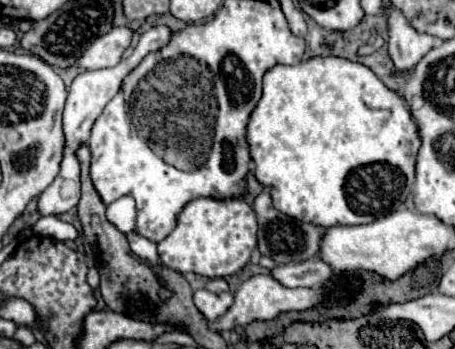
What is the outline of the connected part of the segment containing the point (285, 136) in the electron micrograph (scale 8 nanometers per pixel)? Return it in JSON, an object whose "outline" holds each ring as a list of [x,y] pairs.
{"outline":[[[315,56],[315,58],[309,58],[307,62],[299,62],[295,66],[277,64],[273,68],[269,68],[269,72],[265,72],[265,76],[263,76],[263,96],[257,102],[255,110],[251,112],[245,140],[249,144],[251,160],[255,162],[255,178],[269,190],[275,208],[281,210],[283,214],[287,214],[289,218],[319,224],[323,228],[341,226],[341,224],[369,224],[381,216],[387,216],[389,212],[399,210],[415,182],[415,158],[417,158],[417,150],[421,146],[417,126],[415,126],[411,112],[407,110],[403,98],[397,92],[389,90],[363,64],[349,62],[349,60],[337,58],[337,56]]]}

